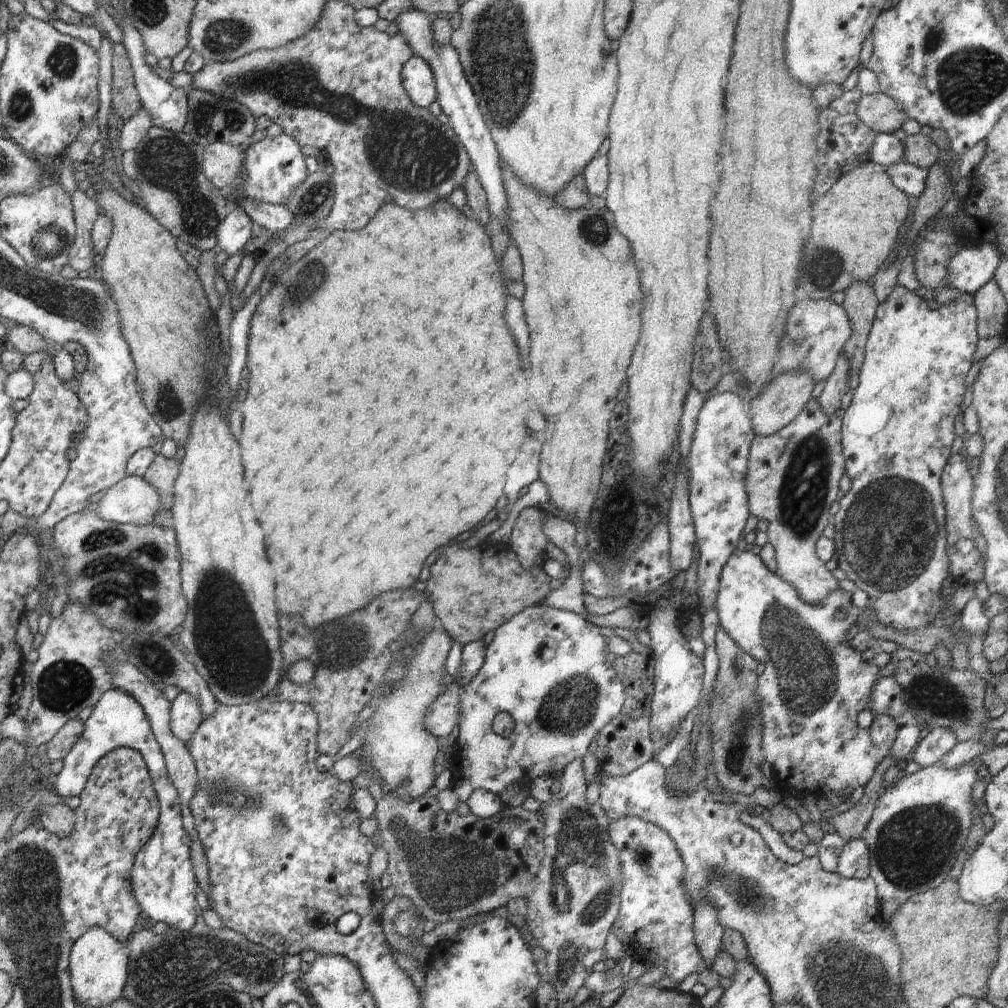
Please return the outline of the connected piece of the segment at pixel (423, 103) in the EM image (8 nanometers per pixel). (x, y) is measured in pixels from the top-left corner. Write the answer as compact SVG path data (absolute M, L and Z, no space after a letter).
M412 56L401 70L402 86L412 102L420 108L428 108L436 101L436 85L432 68L419 56Z

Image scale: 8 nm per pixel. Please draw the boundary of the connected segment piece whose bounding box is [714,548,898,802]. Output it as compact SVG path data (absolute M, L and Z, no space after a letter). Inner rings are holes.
M737 548L722 568L714 608L720 627L738 648L764 663L764 671L758 676L756 698L762 721L763 751L773 770L773 788L789 792L789 801L794 802L806 793L823 796L828 788L836 796L847 799L854 788L865 787L880 762L890 754L898 726L890 716L874 712L868 728L858 725L858 714L872 704L872 688L883 676L881 669L871 661L864 661L861 652L852 649L847 639L848 630L862 612L852 603L852 593L838 588L818 606L804 602L796 588L768 569L759 555ZM838 610L844 612L844 618L836 618Z

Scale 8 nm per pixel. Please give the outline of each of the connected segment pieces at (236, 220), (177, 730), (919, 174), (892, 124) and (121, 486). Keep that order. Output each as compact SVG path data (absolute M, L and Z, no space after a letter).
M236 206L229 209L226 218L215 228L214 234L218 240L216 250L226 252L229 256L237 254L250 240L254 225L253 220L242 208Z
M180 691L171 702L170 726L172 734L178 740L186 743L198 730L203 720L204 714L200 710L200 702L192 694Z
M903 163L885 166L886 174L890 176L892 184L905 192L910 198L917 200L924 192L927 170L914 166L914 164Z
M883 92L862 95L856 108L856 116L868 128L889 135L902 128L902 124L910 118L900 108L900 102Z
M127 475L94 505L100 518L116 523L150 525L160 512L160 494L144 478Z

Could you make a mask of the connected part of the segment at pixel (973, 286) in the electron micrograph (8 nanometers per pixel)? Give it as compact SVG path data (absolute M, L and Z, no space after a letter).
M988 243L958 250L948 260L948 286L962 293L976 294L992 280L1001 257L1001 251Z

